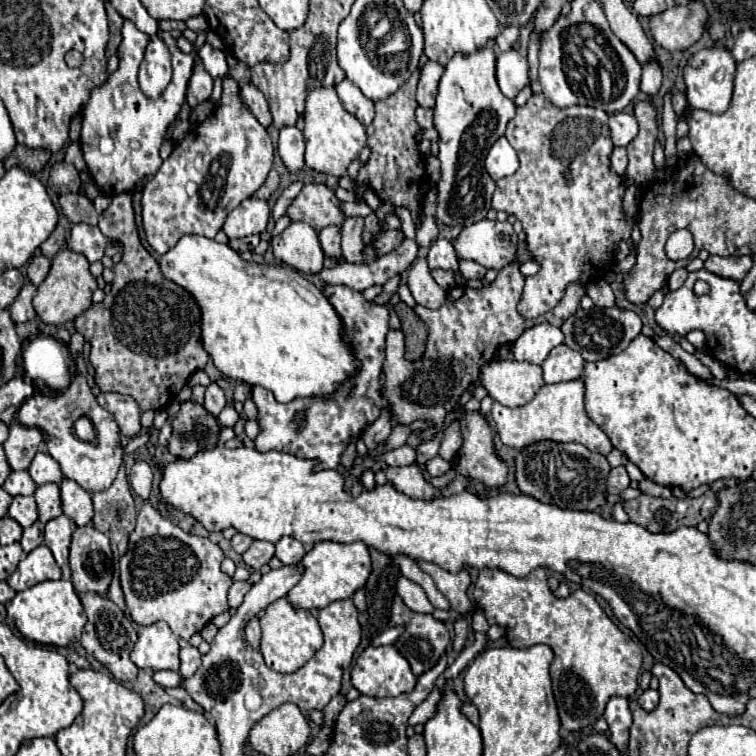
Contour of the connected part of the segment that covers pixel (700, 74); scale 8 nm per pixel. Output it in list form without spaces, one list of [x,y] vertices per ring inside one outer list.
[[[708,46],[692,54],[684,66],[684,82],[686,82],[686,98],[692,108],[708,110],[712,114],[722,114],[730,106],[732,88],[734,88],[734,72],[736,60],[730,48],[724,46]]]

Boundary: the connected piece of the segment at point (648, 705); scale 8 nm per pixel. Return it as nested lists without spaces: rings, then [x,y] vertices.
[[[644,690],[642,696],[638,698],[638,702],[640,702],[640,706],[642,706],[644,710],[656,708],[656,704],[658,704],[658,690]]]

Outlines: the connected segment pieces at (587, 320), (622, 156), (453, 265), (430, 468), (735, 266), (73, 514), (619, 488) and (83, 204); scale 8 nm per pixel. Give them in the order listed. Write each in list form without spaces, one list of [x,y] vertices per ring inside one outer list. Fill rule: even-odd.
[[[594,306],[592,310],[582,310],[580,308],[574,316],[570,316],[562,324],[564,344],[568,348],[580,352],[586,362],[596,362],[596,360],[614,356],[616,352],[622,352],[640,334],[640,330],[642,330],[642,320],[636,316],[636,312],[618,308],[618,306],[614,306],[614,308]]]
[[[624,146],[614,148],[614,152],[612,152],[610,160],[612,160],[612,168],[614,168],[614,172],[622,176],[622,174],[624,174],[624,170],[626,170],[626,164],[628,164],[628,158],[626,158],[626,148],[624,148]]]
[[[440,238],[440,240],[434,240],[430,244],[430,250],[428,250],[428,266],[434,270],[434,268],[450,268],[455,272],[459,271],[458,258],[454,254],[454,248],[452,248],[452,242]]]
[[[434,456],[432,460],[426,462],[426,472],[428,472],[430,476],[440,476],[440,474],[444,474],[448,468],[450,468],[450,462],[446,462],[446,460],[440,458],[440,456]]]
[[[710,256],[704,262],[704,268],[716,276],[740,282],[752,268],[752,258],[750,256],[728,256],[728,258]]]
[[[62,480],[60,490],[62,490],[62,510],[64,510],[64,514],[70,520],[74,520],[76,526],[90,524],[90,520],[94,516],[90,492],[86,492],[82,486],[78,486],[72,480]]]
[[[624,466],[612,468],[612,472],[610,472],[610,476],[608,476],[608,482],[606,482],[608,494],[620,496],[620,492],[624,492],[628,486],[630,486],[630,476],[628,476],[626,468],[624,468]]]
[[[62,194],[58,202],[70,222],[84,222],[90,226],[98,224],[99,214],[94,212],[92,202],[84,194]]]

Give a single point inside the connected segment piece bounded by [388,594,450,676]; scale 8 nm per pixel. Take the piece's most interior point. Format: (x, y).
(424, 640)

